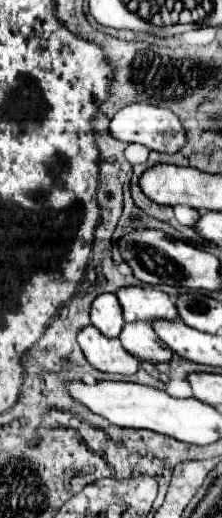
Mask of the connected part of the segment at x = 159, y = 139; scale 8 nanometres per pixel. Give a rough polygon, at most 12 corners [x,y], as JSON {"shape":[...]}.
{"shape":[[146,104],[122,108],[110,134],[174,154],[186,128],[168,110]]}

